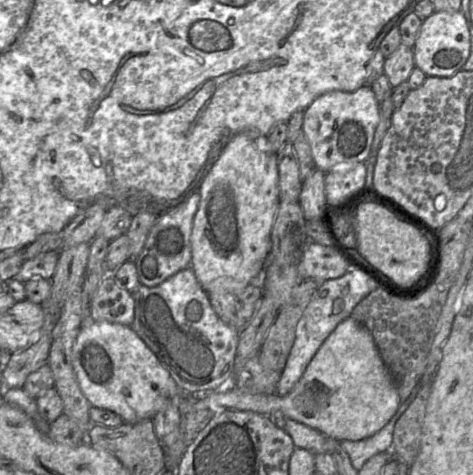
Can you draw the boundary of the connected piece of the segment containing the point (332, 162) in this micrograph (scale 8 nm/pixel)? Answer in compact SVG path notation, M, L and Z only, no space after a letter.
M370 86L353 92L330 91L317 97L304 111L302 128L316 167L326 173L338 164L364 163L370 156L379 120L379 103Z

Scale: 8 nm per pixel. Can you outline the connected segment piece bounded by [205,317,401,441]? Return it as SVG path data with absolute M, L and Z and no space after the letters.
M351 317L339 323L326 338L288 394L251 394L233 385L227 385L208 392L205 397L209 398L209 407L212 409L254 411L266 415L282 412L285 417L304 423L337 441L358 441L374 435L391 420L401 403L396 382L384 363L372 335Z

